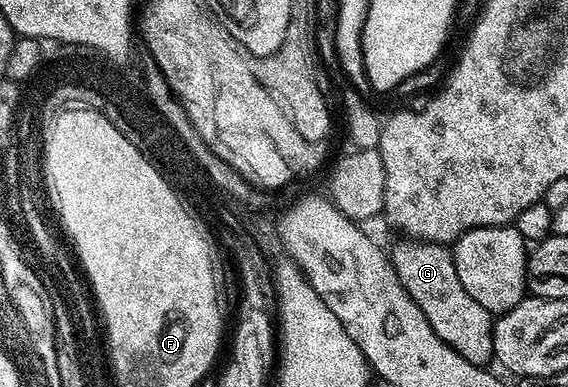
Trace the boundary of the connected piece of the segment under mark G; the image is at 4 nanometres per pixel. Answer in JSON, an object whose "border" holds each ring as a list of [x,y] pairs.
{"border":[[[402,240],[395,247],[390,247],[391,266],[397,272],[397,280],[409,292],[413,304],[425,312],[429,328],[445,340],[469,364],[486,367],[494,359],[493,352],[493,315],[461,285],[455,267],[455,255],[446,245],[422,240]]]}

